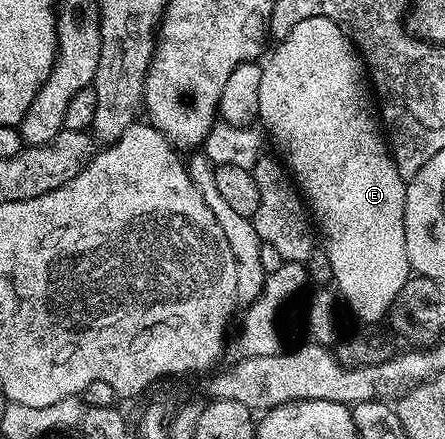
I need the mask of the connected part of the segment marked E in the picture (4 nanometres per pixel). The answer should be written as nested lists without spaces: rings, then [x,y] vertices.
[[[312,16],[308,20],[300,20],[300,24],[296,24],[296,28],[292,28],[292,32],[288,32],[288,36],[284,36],[277,43],[278,46],[274,51],[271,49],[269,51],[268,57],[261,63],[262,75],[260,76],[260,108],[258,109],[257,121],[260,123],[261,129],[265,131],[268,135],[269,141],[270,138],[272,141],[278,145],[277,153],[280,155],[281,161],[285,163],[288,167],[289,173],[292,175],[303,199],[308,203],[309,213],[312,215],[313,221],[316,223],[317,229],[320,231],[320,238],[326,241],[326,262],[330,265],[330,274],[334,277],[334,282],[338,285],[337,293],[340,295],[342,293],[342,298],[344,301],[350,305],[350,310],[359,318],[359,323],[362,324],[378,324],[378,321],[385,319],[390,312],[390,305],[396,300],[396,296],[400,292],[400,288],[404,288],[404,284],[412,277],[412,271],[410,268],[410,261],[408,260],[408,248],[406,247],[406,241],[404,240],[404,200],[406,199],[406,183],[407,179],[404,179],[400,176],[400,172],[396,172],[396,164],[394,163],[394,157],[390,154],[390,147],[388,145],[387,139],[384,137],[383,130],[384,127],[380,121],[380,115],[376,109],[375,99],[372,97],[372,88],[369,83],[366,83],[368,78],[368,71],[362,61],[362,55],[358,53],[358,47],[350,41],[350,37],[342,31],[341,25],[337,22],[333,22],[330,18],[321,18],[320,16]]]

